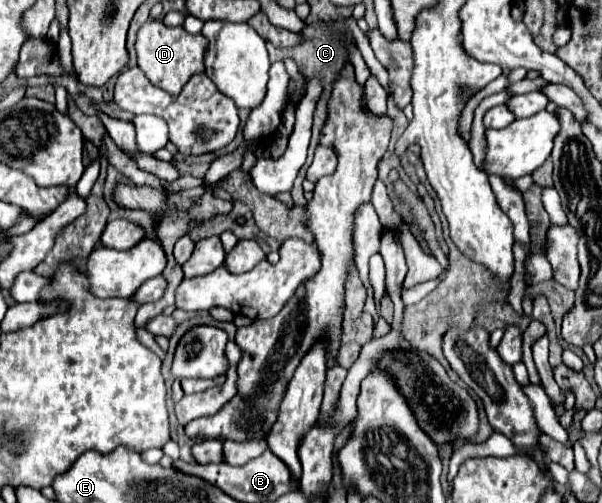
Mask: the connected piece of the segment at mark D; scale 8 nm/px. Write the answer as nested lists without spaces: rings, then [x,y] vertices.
[[[147,21],[137,33],[137,63],[151,83],[177,95],[191,75],[203,71],[203,53],[207,51],[207,39],[203,35],[191,35],[183,27],[167,27],[161,21]]]

